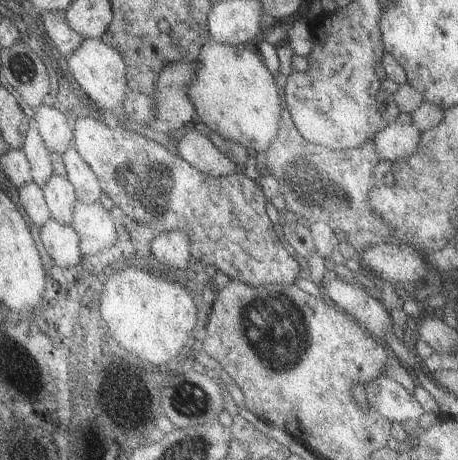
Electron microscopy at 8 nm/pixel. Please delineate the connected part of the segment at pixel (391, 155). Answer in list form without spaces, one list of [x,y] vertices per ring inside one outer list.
[[[388,122],[372,138],[376,160],[389,164],[406,158],[416,152],[421,132],[418,132],[412,124],[400,124],[400,122]]]

